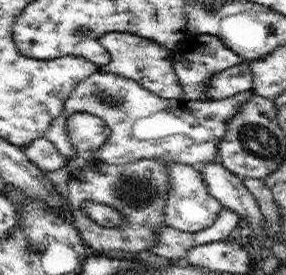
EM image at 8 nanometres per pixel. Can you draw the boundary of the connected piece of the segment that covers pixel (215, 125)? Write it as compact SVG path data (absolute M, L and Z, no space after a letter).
M104 72L96 73L80 80L70 96L64 102L64 109L50 127L44 137L66 157L74 159L76 148L72 146L67 132L67 119L74 113L92 113L108 125L110 134L106 142L98 148L97 160L110 164L126 164L136 160L157 159L186 163L199 167L208 162L218 162L218 142L226 135L228 122L234 118L238 108L252 96L248 90L232 97L221 99L194 100L180 98L164 99L132 79L120 74Z

